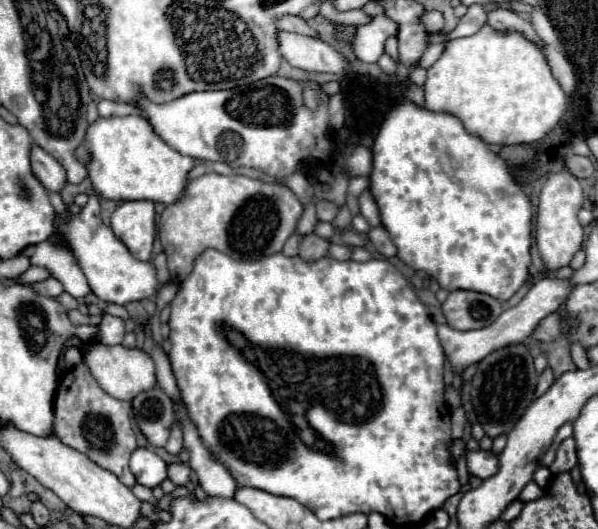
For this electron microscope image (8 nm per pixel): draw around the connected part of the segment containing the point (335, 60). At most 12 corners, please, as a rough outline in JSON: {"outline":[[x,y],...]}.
{"outline":[[278,31],[280,55],[306,71],[342,73],[346,59],[316,37]]}

